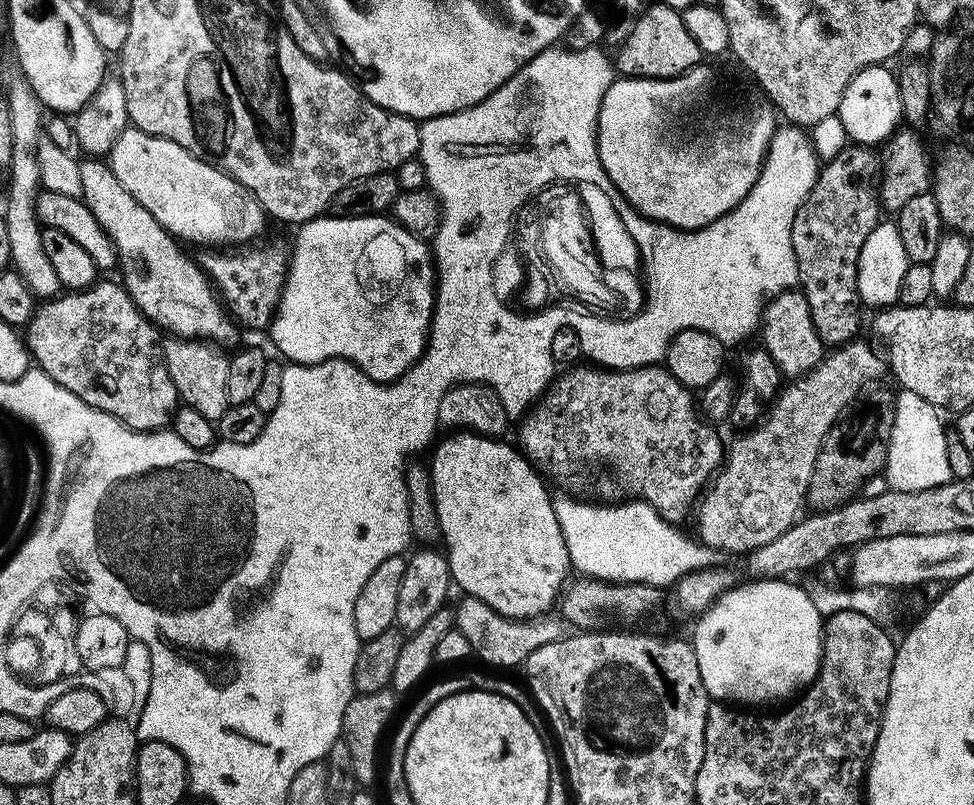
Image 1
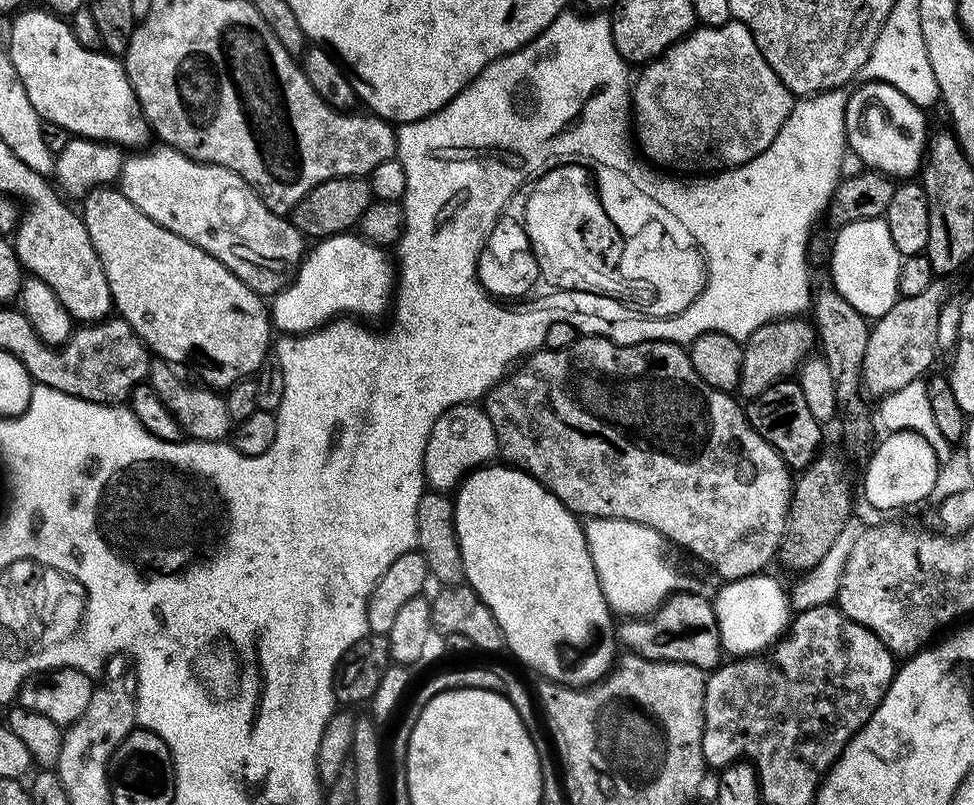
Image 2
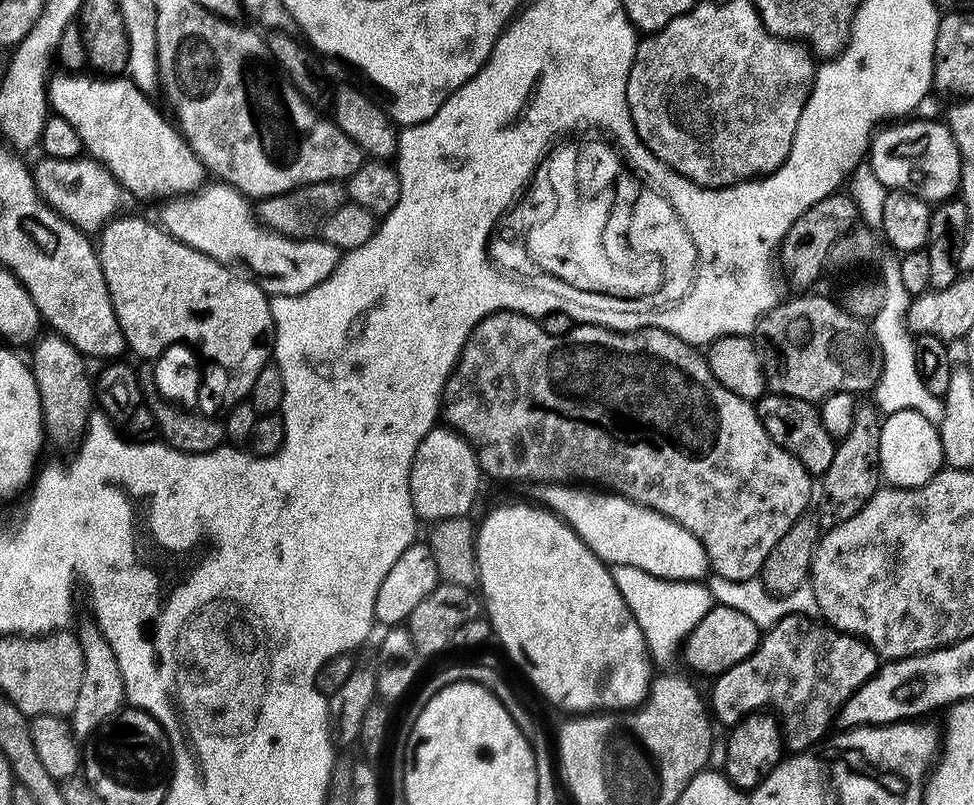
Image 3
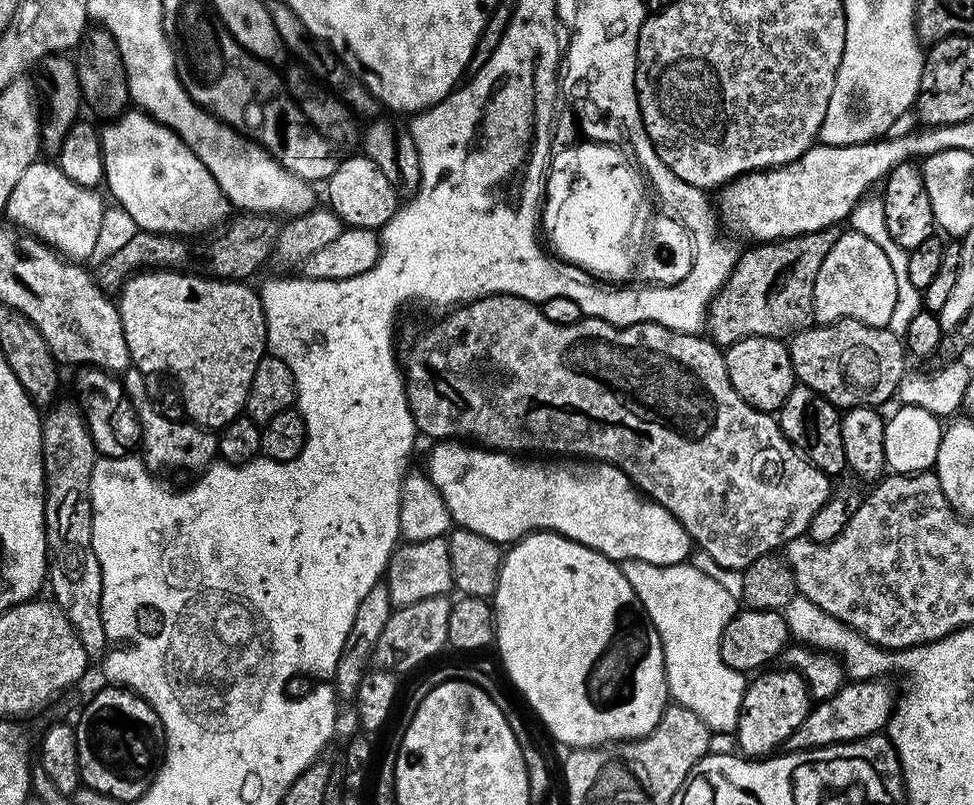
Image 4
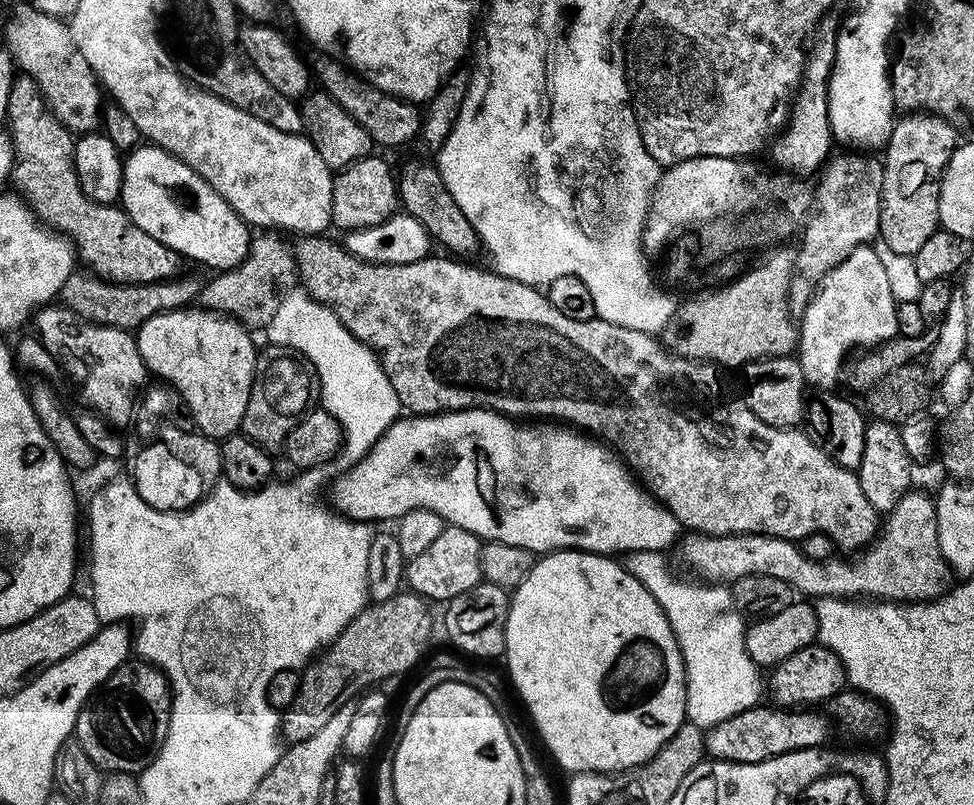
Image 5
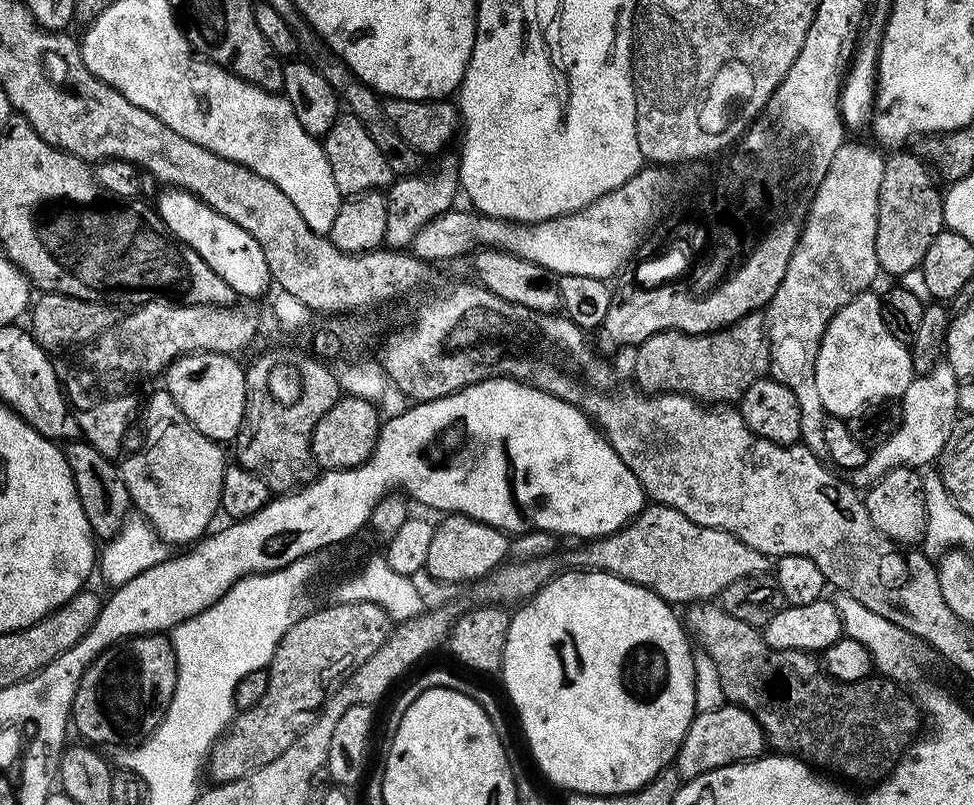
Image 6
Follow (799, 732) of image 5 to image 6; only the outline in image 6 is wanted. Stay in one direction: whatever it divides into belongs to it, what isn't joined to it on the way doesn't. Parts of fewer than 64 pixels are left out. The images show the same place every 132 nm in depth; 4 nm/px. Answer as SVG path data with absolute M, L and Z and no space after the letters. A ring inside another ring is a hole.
M726 702L718 710L697 712L692 717L680 748L676 751L674 770L680 775L681 781L693 780L727 764L757 759L765 748L764 731L760 723L745 708Z

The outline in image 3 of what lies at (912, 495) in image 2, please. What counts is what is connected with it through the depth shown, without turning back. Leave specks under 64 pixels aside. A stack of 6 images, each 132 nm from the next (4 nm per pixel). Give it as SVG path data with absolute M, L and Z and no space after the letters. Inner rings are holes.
M906 409L883 419L879 436L880 473L891 487L917 488L924 485L943 467L943 458L939 429L922 414Z

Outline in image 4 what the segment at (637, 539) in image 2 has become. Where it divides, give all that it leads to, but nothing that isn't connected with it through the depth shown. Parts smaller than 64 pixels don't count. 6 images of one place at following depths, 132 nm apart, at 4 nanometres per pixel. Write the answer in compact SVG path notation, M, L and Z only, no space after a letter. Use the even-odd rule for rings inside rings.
M641 560L620 564L626 582L636 591L636 599L658 630L666 662L668 695L686 710L694 710L713 734L735 733L746 687L745 673L726 666L720 653L722 634L736 616L738 600L718 586L714 578L702 574L690 562L658 566Z

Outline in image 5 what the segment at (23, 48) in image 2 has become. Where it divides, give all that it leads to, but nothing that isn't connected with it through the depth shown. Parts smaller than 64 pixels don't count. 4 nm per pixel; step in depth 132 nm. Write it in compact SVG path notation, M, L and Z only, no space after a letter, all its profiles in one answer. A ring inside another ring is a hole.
M151 142L141 143L127 153L119 203L128 217L138 226L142 226L146 234L150 234L150 238L158 238L158 242L165 244L169 252L177 252L185 261L197 260L198 263L212 268L211 270L227 270L237 268L248 256L249 225L233 210L227 198L218 194L216 188L211 188L194 169L186 166L184 160L179 160L165 148L157 148Z

